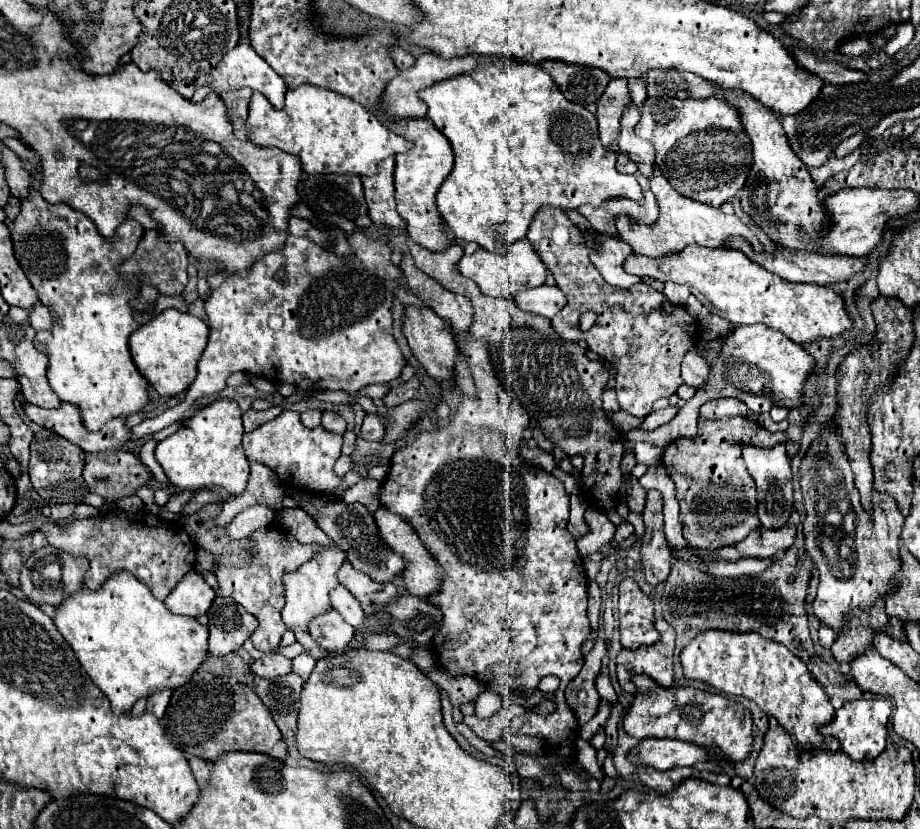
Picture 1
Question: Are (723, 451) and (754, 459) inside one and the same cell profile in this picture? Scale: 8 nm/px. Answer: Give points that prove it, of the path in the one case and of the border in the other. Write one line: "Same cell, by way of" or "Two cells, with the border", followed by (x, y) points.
Two cells, with the border (754, 479), (750, 476), (749, 470), (743, 461), (742, 451), (736, 448), (735, 445), (750, 443), (762, 444), (763, 447), (769, 446)

